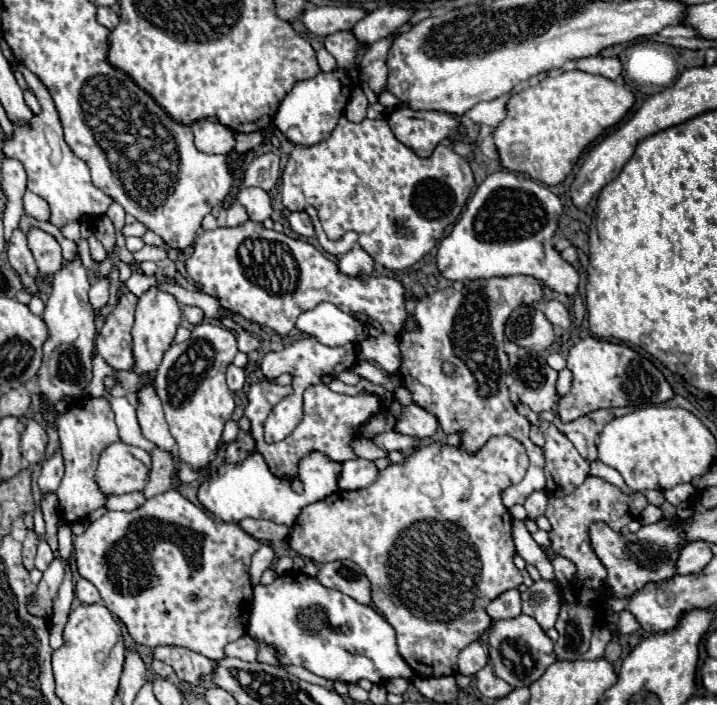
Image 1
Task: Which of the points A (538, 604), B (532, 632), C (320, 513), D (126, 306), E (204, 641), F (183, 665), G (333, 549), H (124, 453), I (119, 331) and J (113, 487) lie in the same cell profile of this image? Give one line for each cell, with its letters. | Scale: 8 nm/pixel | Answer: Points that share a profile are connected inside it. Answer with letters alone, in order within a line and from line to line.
A
B
C G
D I
E
F
H J

